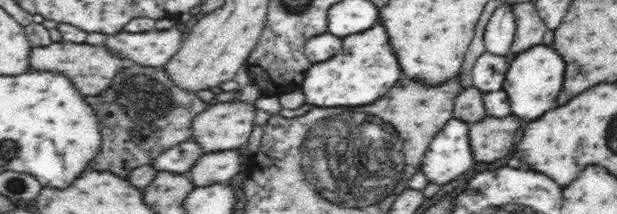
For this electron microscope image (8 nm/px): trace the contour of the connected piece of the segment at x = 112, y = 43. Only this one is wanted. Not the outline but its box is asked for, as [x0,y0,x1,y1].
[104,25,182,69]

